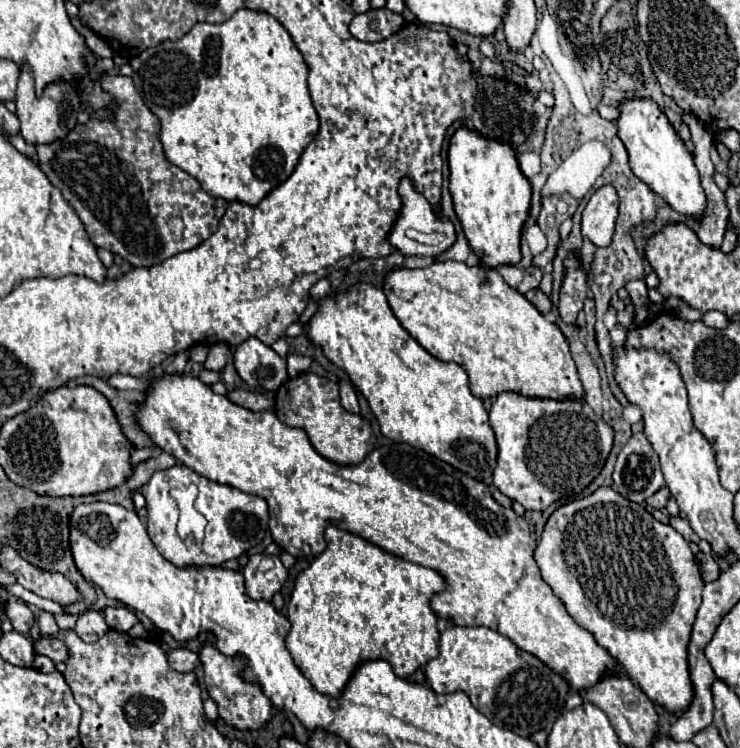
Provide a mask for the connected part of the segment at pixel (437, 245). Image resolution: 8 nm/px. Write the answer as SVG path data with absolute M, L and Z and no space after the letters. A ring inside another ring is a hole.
M402 179L402 183L400 183L400 195L402 195L404 207L402 207L402 211L400 211L400 217L398 217L396 225L394 225L388 241L390 241L402 255L406 255L406 257L410 257L410 255L436 257L438 253L446 251L446 249L454 243L454 239L456 239L454 225L452 225L448 219L434 215L432 209L430 209L430 203L424 199L424 195L420 195L420 193L412 187L412 183L410 183L408 179ZM406 229L414 229L414 231L424 233L424 235L418 235L418 239L412 239L412 235L406 235Z

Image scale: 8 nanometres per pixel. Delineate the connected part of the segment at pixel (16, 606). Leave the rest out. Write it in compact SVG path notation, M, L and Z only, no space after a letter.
M8 597L8 599L6 599L6 615L8 615L8 619L12 621L12 627L14 627L18 633L30 631L30 625L34 623L32 611L30 611L28 605L26 605L22 599L18 599L18 597Z

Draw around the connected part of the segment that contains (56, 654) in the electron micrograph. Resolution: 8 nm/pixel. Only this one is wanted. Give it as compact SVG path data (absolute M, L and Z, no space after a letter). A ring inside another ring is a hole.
M40 635L38 639L34 639L34 655L46 655L54 663L60 663L68 657L68 651L66 651L64 643L58 637Z

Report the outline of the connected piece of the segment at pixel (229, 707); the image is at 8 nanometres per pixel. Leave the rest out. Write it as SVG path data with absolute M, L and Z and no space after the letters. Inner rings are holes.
M208 643L200 651L200 659L204 665L204 681L208 695L218 705L218 713L226 721L226 725L242 731L258 731L272 719L272 703L268 701L268 697L256 685L250 685L240 677L240 667L244 665L242 657L230 659Z

